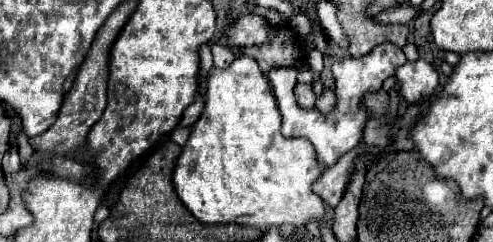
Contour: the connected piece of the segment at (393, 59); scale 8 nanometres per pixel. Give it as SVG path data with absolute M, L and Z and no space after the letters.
M313 28L311 30L313 36L313 46L323 54L331 58L331 70L335 76L335 86L337 86L337 106L333 110L333 114L323 116L317 108L313 110L303 110L297 106L295 102L294 87L297 83L298 70L296 68L277 68L269 72L269 82L273 86L283 122L281 122L281 134L283 136L291 136L291 138L307 138L313 148L315 148L315 156L319 166L327 168L333 166L343 154L347 154L349 150L353 150L363 136L363 126L365 126L365 110L361 108L361 100L363 94L369 90L377 90L381 88L383 80L395 74L395 68L401 66L405 62L405 54L399 46L385 42L375 46L369 54L361 56L361 58L353 58L353 56L333 56L333 42L327 38L327 34L321 28Z

